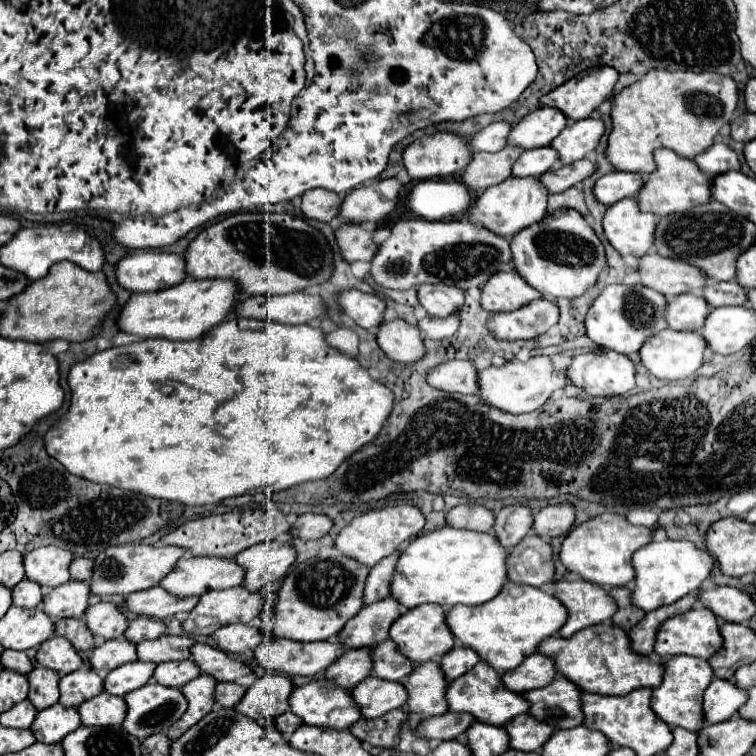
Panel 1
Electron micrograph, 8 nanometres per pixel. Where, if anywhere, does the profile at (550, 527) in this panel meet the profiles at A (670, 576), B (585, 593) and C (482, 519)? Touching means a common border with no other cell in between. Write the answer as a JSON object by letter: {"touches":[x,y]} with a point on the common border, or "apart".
{"A":"apart","B":"apart","C":"apart"}

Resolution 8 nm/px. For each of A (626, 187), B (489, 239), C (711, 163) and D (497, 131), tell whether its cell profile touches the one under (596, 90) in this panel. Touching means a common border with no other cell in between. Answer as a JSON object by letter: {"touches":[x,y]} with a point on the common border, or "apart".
{"A":"apart","B":"apart","C":"apart","D":"apart"}

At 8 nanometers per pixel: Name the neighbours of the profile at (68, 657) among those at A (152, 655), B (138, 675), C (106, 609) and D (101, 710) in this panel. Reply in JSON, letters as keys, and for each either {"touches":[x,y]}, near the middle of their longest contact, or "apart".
{"A":"apart","B":"apart","C":"apart","D":"apart"}

